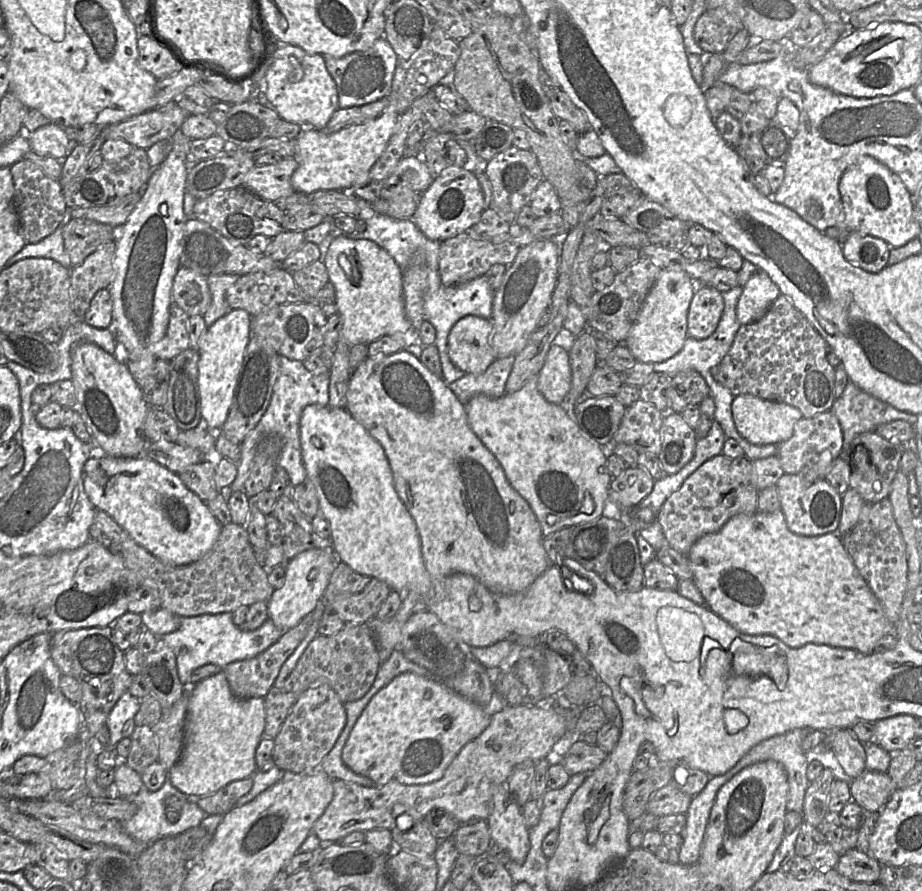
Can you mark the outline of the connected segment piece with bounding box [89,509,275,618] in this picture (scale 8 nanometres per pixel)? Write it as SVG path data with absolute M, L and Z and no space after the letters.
M95 510L89 535L90 540L100 543L123 559L125 566L136 577L139 588L156 591L161 599L161 608L169 610L180 618L202 614L232 613L241 606L250 606L260 601L268 602L275 590L268 581L268 570L258 562L258 554L249 541L246 529L240 524L230 523L224 526L218 540L207 554L193 563L182 566L167 564L152 555L136 543L109 514L102 510Z

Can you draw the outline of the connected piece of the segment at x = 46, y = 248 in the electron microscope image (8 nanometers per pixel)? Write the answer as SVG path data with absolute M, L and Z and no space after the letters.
M58 228L51 235L36 243L26 243L25 246L7 262L5 267L9 267L15 262L25 258L48 258L52 259L64 267L73 268L69 255L64 247L62 229Z

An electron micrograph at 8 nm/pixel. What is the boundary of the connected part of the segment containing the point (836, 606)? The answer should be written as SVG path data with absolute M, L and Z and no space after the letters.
M756 511L750 514L735 515L719 531L704 535L697 540L688 552L687 557L693 572L693 580L703 595L706 606L743 634L771 635L791 648L799 648L806 644L818 644L852 649L862 654L872 654L879 640L890 633L895 633L894 625L886 618L882 605L872 595L847 553L842 537L838 533L827 533L819 536L803 536L793 533L788 528L782 511L772 513Z

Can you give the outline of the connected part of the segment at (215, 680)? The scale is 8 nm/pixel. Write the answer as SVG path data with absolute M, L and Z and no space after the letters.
M220 671L188 689L188 707L181 755L168 770L168 781L186 795L204 797L257 771L255 752L264 737L263 698L238 698Z

